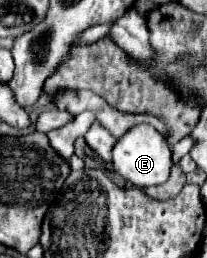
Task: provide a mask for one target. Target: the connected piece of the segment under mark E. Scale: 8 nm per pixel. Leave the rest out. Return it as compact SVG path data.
M136 125L130 129L114 147L114 159L112 159L114 171L120 173L126 181L136 185L138 189L146 189L150 185L162 185L170 177L170 169L174 165L172 161L172 149L166 143L166 139L150 125Z

